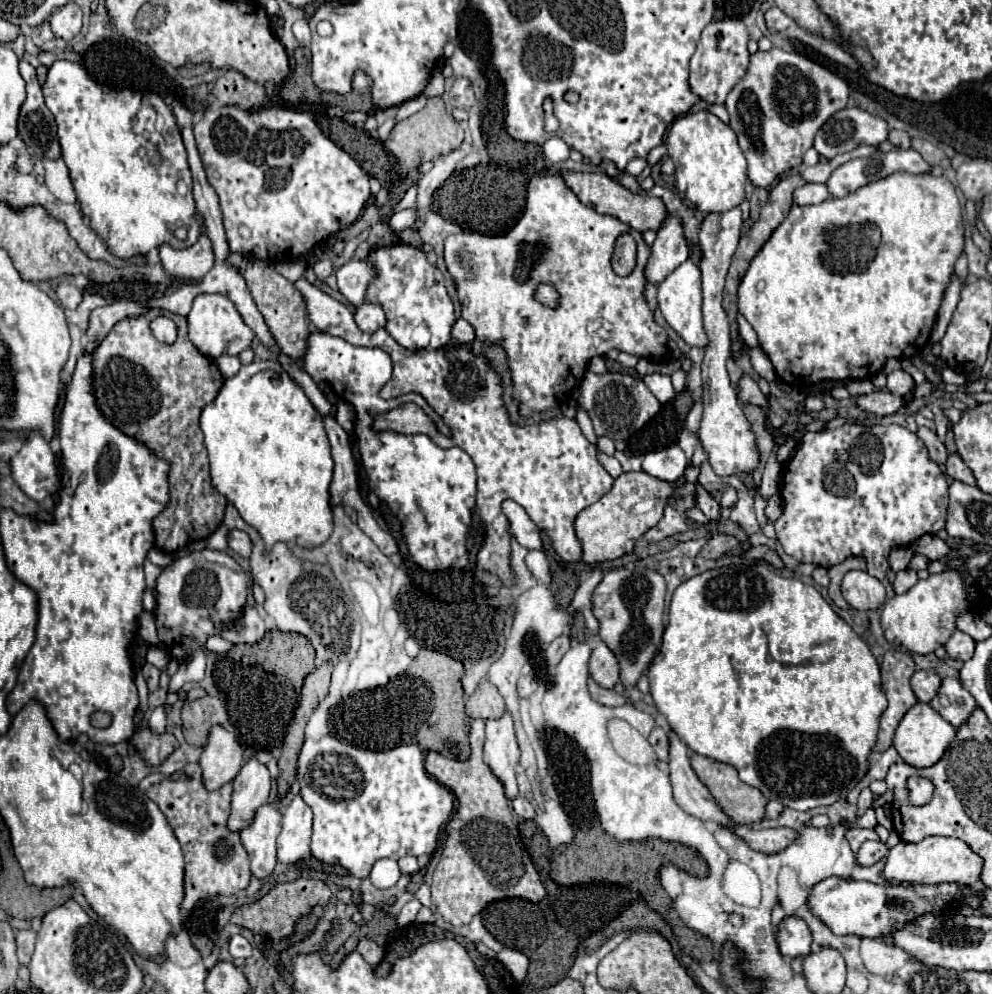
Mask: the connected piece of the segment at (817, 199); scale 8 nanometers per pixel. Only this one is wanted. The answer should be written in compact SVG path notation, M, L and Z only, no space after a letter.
M806 184L798 190L794 190L794 204L798 204L798 206L820 204L828 198L830 198L830 194L828 194L826 184Z

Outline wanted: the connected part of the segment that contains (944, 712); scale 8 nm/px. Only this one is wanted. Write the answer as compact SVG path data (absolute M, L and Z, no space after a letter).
M944 678L930 706L954 728L960 728L976 710L976 700L970 696L970 692L962 688L958 678Z

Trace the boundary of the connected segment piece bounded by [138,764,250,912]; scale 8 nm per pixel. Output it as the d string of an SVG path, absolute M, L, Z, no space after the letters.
M186 764L186 778L170 778L166 774L154 772L148 774L138 788L160 806L168 824L172 826L186 860L184 882L186 882L186 898L182 902L182 910L188 912L200 898L216 896L216 894L234 894L248 886L250 866L248 854L240 842L240 832L230 832L226 820L230 818L232 804L232 784L224 784L220 790L206 790L202 784L202 772L198 764Z

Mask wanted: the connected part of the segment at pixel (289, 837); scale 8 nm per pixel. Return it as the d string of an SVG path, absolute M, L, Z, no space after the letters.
M294 796L284 812L282 832L278 836L278 860L284 864L294 864L310 856L310 836L312 836L312 810L302 800Z

